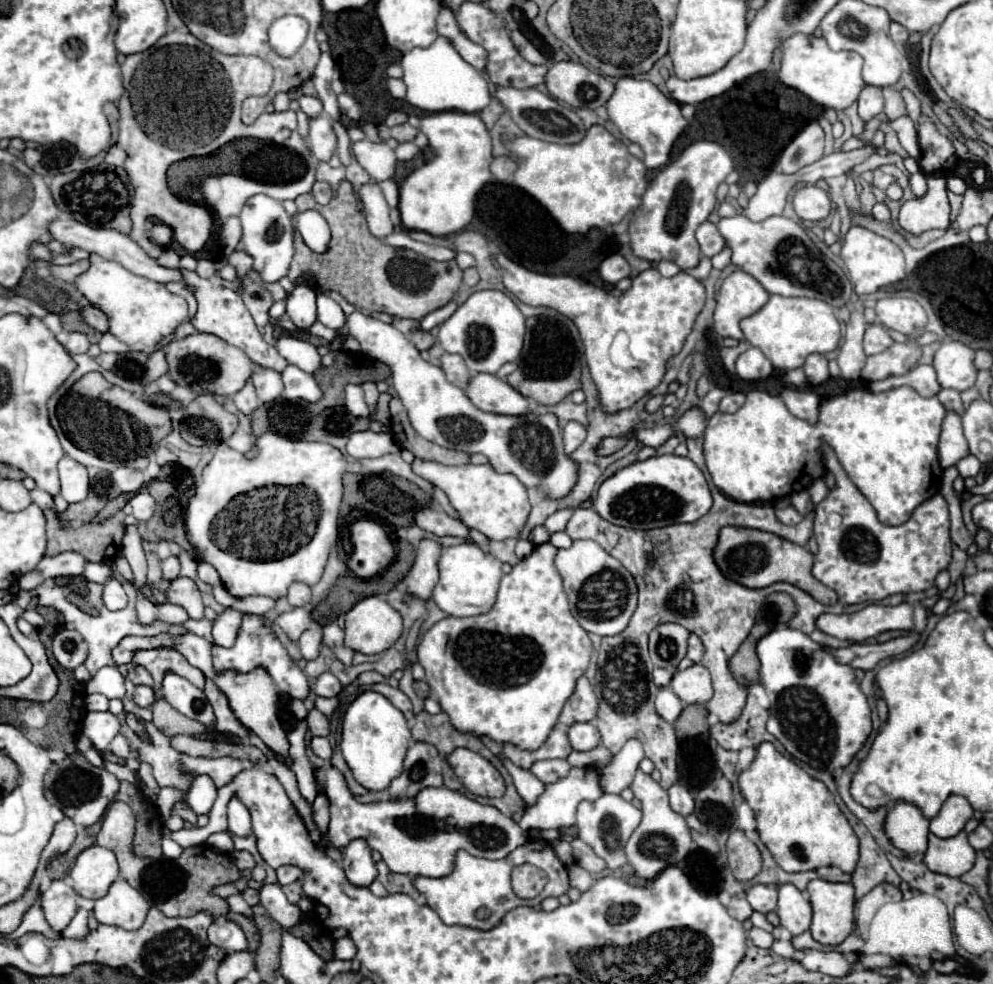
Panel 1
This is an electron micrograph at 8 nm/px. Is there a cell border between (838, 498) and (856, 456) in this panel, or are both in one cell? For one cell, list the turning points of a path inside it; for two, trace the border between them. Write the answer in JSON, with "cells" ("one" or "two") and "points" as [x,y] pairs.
{"cells":"two","points":[[828,475],[823,459],[823,445],[828,445],[833,450],[838,462],[843,466],[847,477],[874,507],[878,520],[886,526]]}

